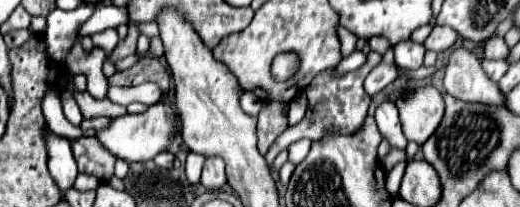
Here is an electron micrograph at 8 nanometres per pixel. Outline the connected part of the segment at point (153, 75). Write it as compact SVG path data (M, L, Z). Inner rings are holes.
M150 53L140 57L140 61L136 65L132 65L130 69L126 71L118 71L114 77L108 79L108 83L112 85L140 85L140 83L146 83L146 81L154 81L162 87L164 95L168 91L168 85L170 85L170 75L166 71L166 67L156 59L152 57Z

